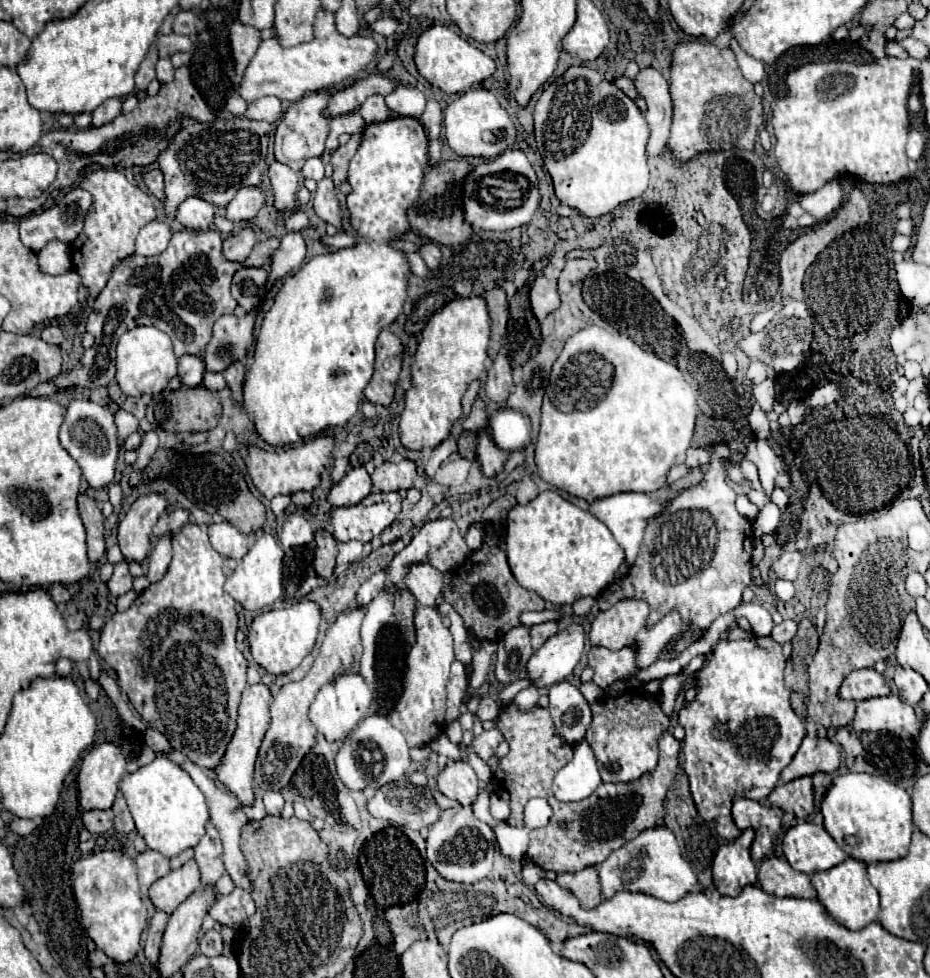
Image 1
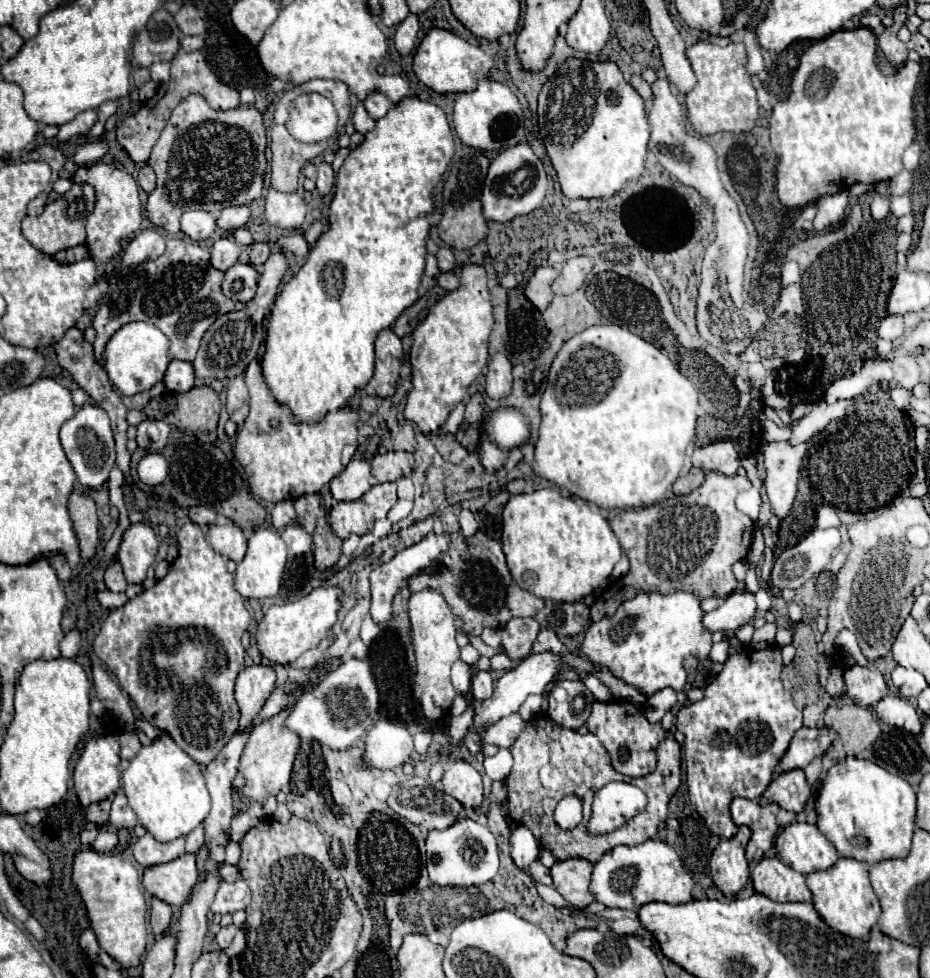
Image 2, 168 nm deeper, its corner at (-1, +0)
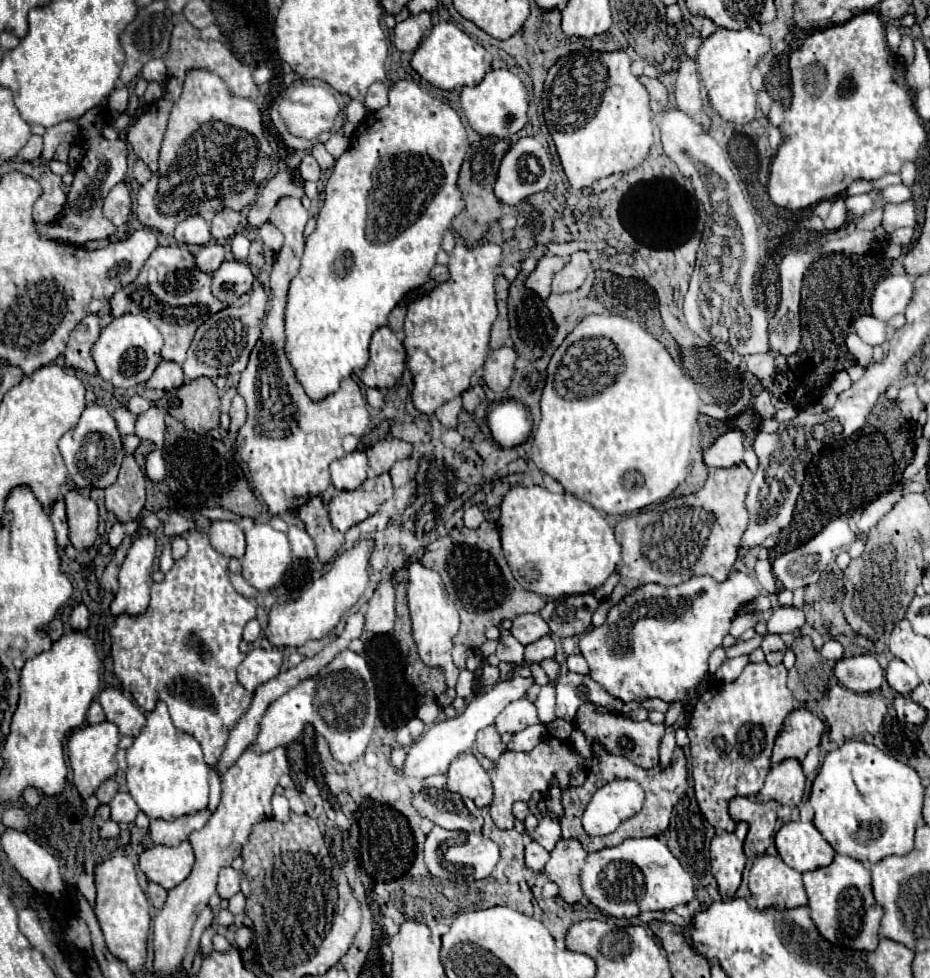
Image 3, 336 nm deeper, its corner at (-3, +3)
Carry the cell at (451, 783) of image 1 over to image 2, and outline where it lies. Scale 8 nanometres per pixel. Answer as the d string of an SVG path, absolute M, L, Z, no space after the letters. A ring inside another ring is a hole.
M450 760L442 776L442 788L464 806L478 808L482 802L482 776L464 760Z

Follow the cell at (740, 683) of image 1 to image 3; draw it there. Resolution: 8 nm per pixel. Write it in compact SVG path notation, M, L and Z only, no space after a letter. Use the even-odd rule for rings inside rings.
M766 661L748 663L736 681L702 693L694 707L692 721L688 727L694 791L702 815L708 819L708 823L714 829L732 833L736 829L736 823L728 815L728 801L736 795L756 795L764 785L764 779L770 771L770 755L772 755L774 739L780 731L780 725L784 723L784 717L796 707L794 697L786 687L786 673L788 671L782 663L776 667L770 667Z

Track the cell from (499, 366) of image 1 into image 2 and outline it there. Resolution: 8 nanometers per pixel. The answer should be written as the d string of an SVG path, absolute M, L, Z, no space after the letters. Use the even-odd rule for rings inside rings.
M494 354L488 362L486 394L494 400L506 398L512 392L512 364L504 354Z

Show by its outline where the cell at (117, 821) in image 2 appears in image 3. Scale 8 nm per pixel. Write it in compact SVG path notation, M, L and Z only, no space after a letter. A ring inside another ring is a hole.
M122 791L116 793L116 797L110 801L110 809L112 809L112 821L116 823L132 823L140 811L130 793Z

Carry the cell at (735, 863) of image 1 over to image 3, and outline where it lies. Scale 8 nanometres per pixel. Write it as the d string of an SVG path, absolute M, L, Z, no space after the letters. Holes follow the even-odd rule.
M739 822L734 833L718 833L710 843L712 875L724 899L732 899L742 881L742 871L746 865L743 850L746 831L746 822Z

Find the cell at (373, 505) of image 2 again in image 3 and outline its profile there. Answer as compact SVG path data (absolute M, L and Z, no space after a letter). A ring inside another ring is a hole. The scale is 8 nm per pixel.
M388 473L366 479L354 491L336 493L336 497L328 503L332 527L346 533L346 529L372 515L386 499L392 499L392 493L394 489Z

